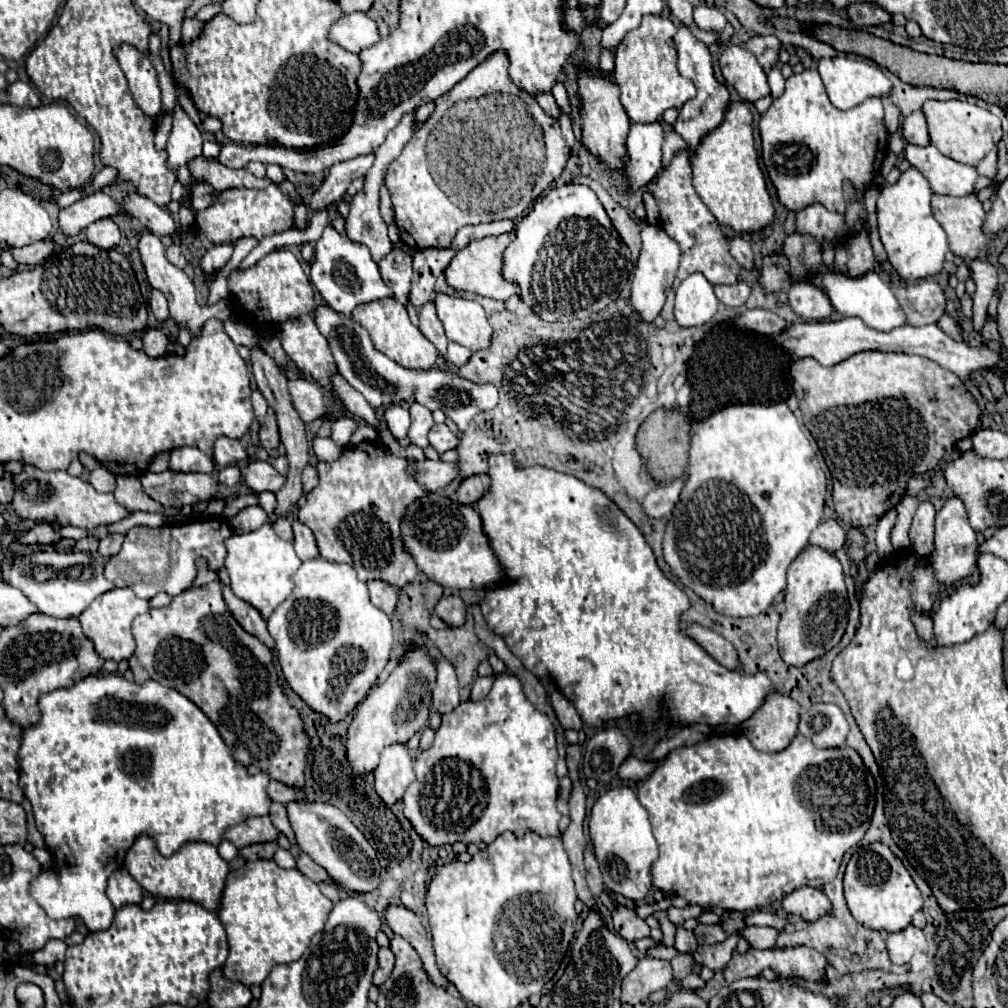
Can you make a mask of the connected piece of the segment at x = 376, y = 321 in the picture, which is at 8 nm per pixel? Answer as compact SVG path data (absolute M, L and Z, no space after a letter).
M394 298L374 300L370 304L358 304L358 308L354 308L352 312L352 320L362 324L368 330L370 340L378 352L386 354L388 358L392 358L396 364L404 368L430 370L438 360L438 350L434 348L434 344L426 340L424 334L410 322L406 308L400 302L396 302Z

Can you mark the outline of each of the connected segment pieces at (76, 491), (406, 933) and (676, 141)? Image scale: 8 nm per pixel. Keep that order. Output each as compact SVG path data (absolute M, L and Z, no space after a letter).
M24 464L20 474L4 472L6 478L14 480L14 498L12 508L18 516L30 520L46 520L58 522L62 526L80 526L80 528L94 528L98 524L112 524L126 518L130 512L120 506L112 494L96 492L88 482L70 476L68 472L42 472L30 464Z
M390 906L386 910L386 922L390 924L390 928L394 930L394 934L404 936L414 948L416 952L422 956L426 974L430 976L432 984L438 988L448 988L448 980L444 978L444 974L438 970L436 960L434 960L434 948L428 944L428 936L426 930L422 928L418 916L402 906Z
M676 132L666 134L662 148L662 167L660 171L664 170L664 168L670 164L671 160L676 156L676 152L686 150L686 148L688 148L688 144L686 144Z

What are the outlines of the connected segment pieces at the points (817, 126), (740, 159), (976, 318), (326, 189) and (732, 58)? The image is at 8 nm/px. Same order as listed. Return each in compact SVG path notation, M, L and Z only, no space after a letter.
M816 68L804 70L802 74L792 74L786 80L784 94L778 100L774 100L772 106L764 112L758 128L760 128L760 138L762 138L762 162L776 188L776 196L780 204L784 204L786 208L794 212L800 212L812 202L820 202L828 210L844 214L846 204L842 196L842 180L850 180L856 186L858 198L860 198L874 180L874 174L876 174L874 162L876 162L878 150L888 150L882 100L868 98L864 104L842 112L834 108L832 102L828 100L822 78L818 76Z
M730 102L726 106L722 124L702 136L690 162L694 170L694 188L722 228L734 234L746 234L772 222L774 206L754 150L752 114L742 102Z
M978 258L968 264L970 274L976 282L976 294L974 294L974 310L972 310L972 322L974 330L980 334L986 322L986 310L988 302L992 300L992 294L998 284L998 266L990 262L980 262Z
M368 154L368 156L358 156L358 158L352 158L352 160L346 160L346 162L340 162L336 166L332 166L328 170L328 176L322 182L320 190L316 194L312 194L310 206L314 210L320 210L320 208L340 200L342 194L346 192L348 184L354 178L364 176L368 172L368 168L372 166L372 162L374 162L374 154Z
M736 44L726 46L718 64L724 80L734 86L742 100L756 102L758 98L770 94L764 70L756 62L756 56L750 54L746 48Z

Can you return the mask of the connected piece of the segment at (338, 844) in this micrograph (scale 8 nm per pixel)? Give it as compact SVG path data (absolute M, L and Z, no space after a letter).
M294 800L286 804L286 812L300 850L306 852L316 864L326 868L338 886L348 892L372 892L378 886L380 862L376 858L376 852L340 808L326 802Z

